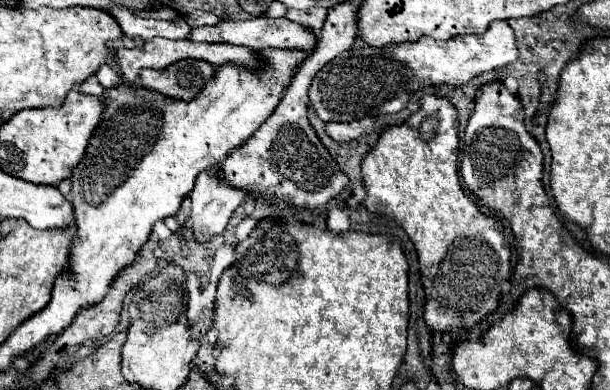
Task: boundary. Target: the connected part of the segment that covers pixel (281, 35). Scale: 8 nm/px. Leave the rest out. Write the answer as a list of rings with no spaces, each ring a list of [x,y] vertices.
[[[257,17],[249,21],[219,21],[215,27],[197,27],[191,31],[191,41],[207,41],[207,43],[231,43],[231,45],[243,45],[251,49],[297,49],[297,51],[313,51],[317,37],[315,33],[301,25],[293,23],[287,17],[271,19],[271,17]]]

